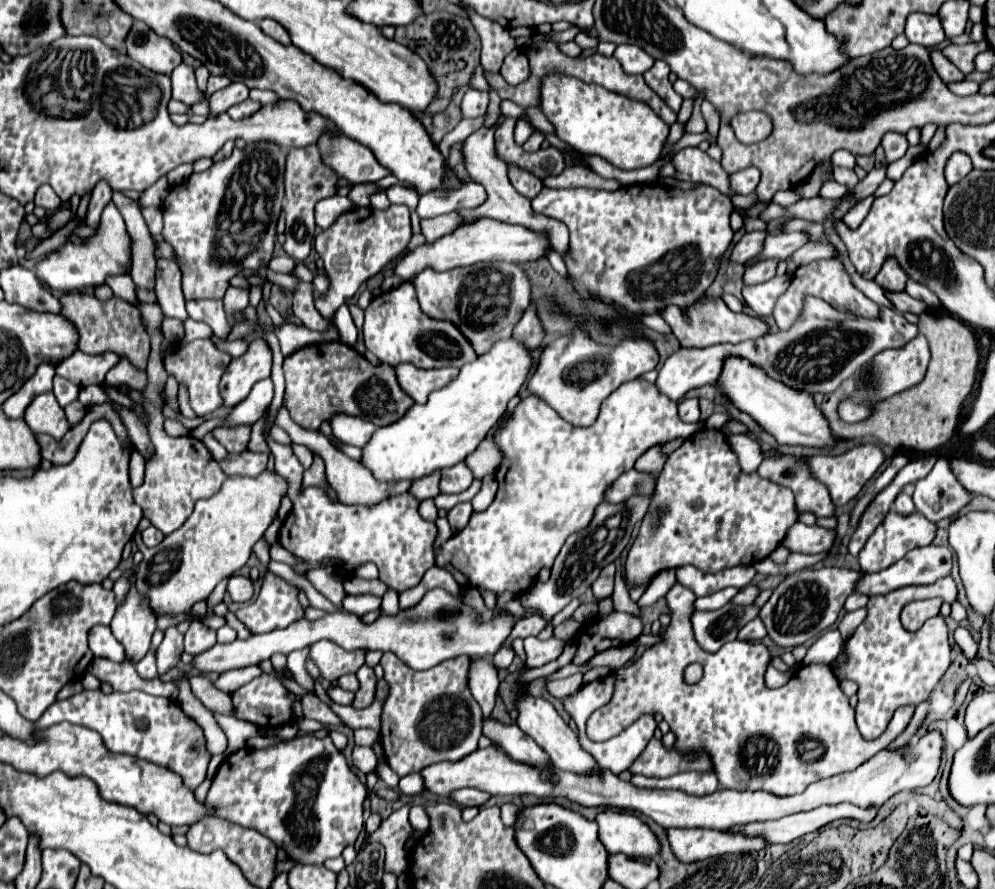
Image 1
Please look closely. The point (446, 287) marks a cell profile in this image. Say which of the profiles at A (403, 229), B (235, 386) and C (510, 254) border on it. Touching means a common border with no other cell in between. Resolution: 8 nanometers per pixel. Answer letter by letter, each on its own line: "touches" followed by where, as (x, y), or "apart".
A: apart
B: apart
C: touches (463, 266)

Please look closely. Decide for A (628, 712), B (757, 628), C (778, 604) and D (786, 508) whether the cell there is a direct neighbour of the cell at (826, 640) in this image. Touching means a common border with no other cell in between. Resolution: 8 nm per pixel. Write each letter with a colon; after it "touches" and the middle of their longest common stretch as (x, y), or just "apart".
A: touches (816, 663)
B: apart
C: touches (818, 636)
D: apart

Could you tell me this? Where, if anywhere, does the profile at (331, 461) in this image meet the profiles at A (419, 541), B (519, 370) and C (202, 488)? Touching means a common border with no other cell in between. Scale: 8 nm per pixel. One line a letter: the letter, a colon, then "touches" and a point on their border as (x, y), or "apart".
A: touches (371, 505)
B: touches (376, 479)
C: apart

